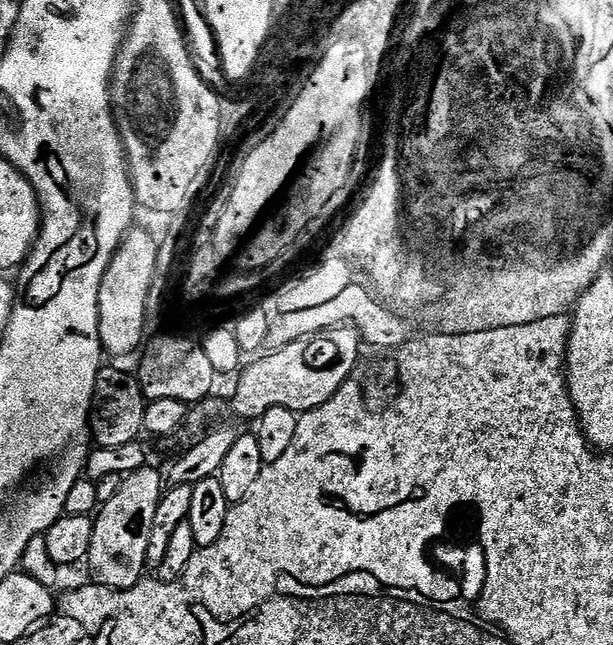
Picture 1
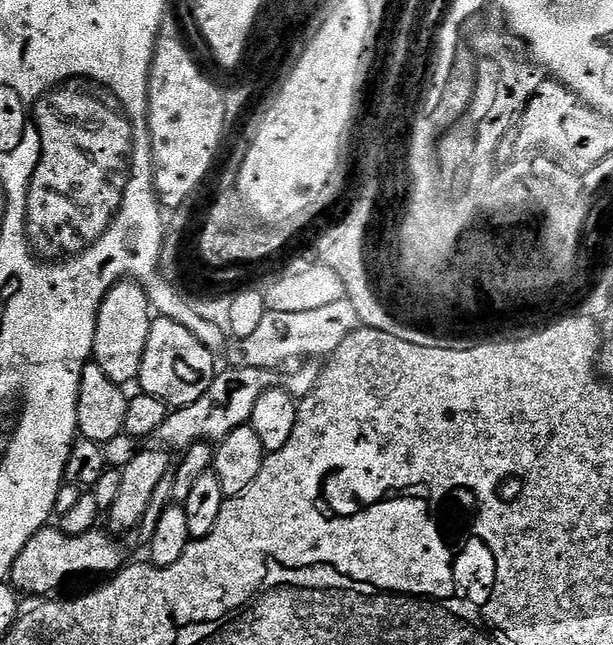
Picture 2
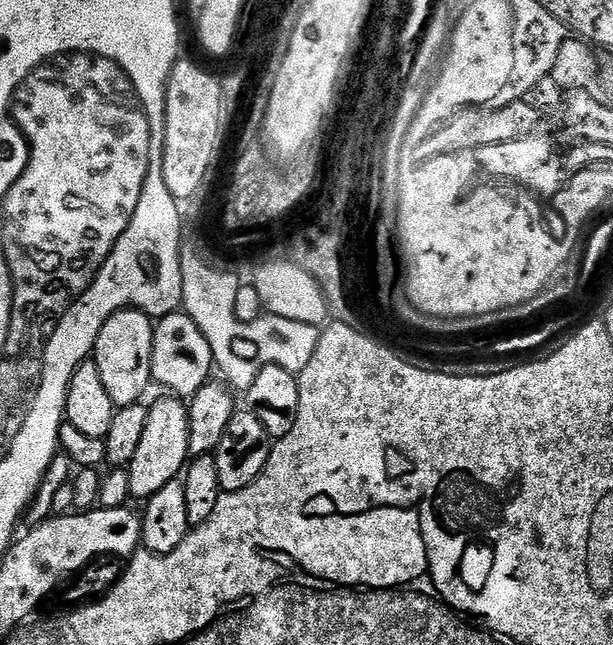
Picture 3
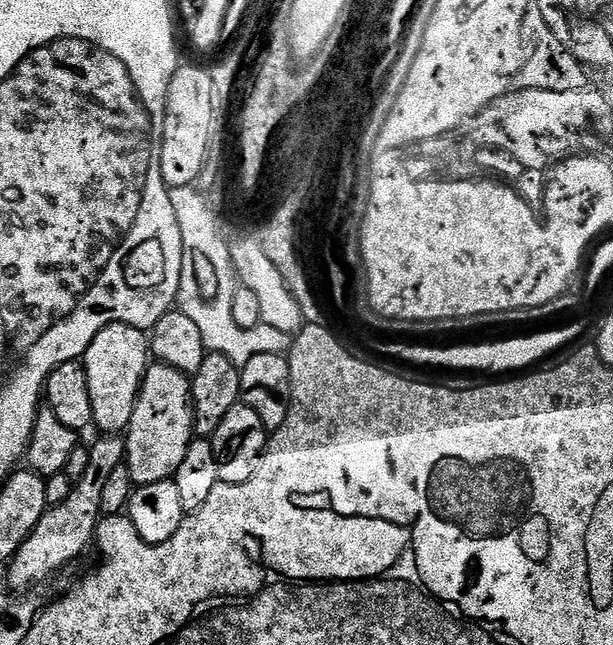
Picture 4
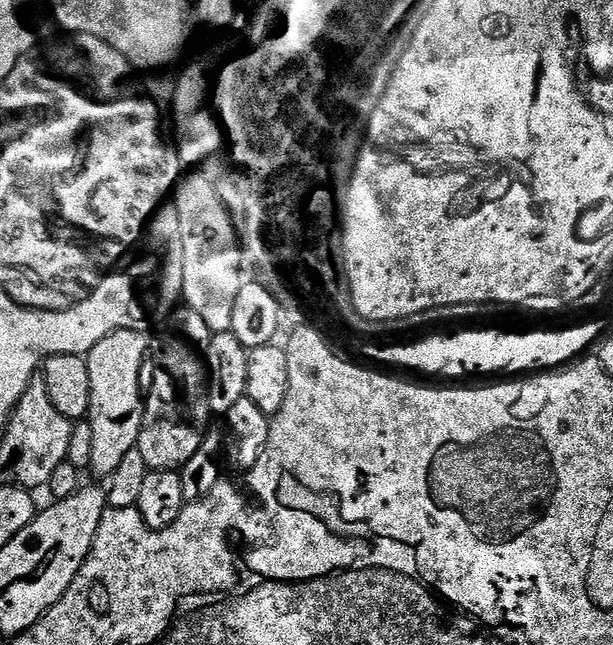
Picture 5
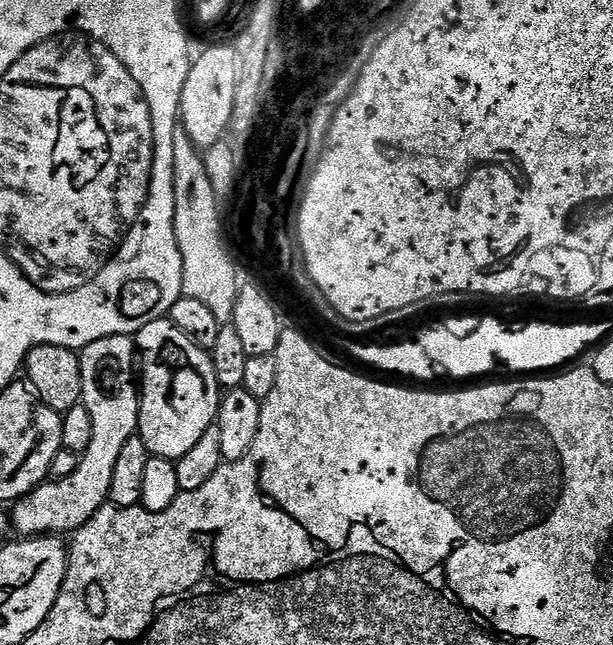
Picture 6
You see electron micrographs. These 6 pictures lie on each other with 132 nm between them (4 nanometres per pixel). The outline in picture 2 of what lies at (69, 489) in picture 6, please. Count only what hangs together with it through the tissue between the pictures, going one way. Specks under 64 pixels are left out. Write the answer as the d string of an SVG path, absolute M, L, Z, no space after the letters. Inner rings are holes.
M125 278L108 291L98 310L92 360L98 366L102 366L102 371L106 373L106 378L110 378L110 382L128 386L131 380L132 383L139 381L142 354L146 354L146 338L150 338L153 319L150 301L143 284Z

